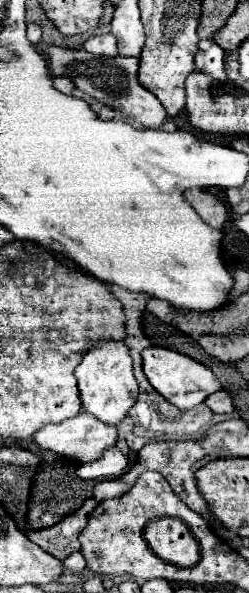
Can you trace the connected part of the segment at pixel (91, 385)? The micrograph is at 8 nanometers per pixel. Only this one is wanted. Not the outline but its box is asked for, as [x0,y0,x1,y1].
[75,342,137,426]

